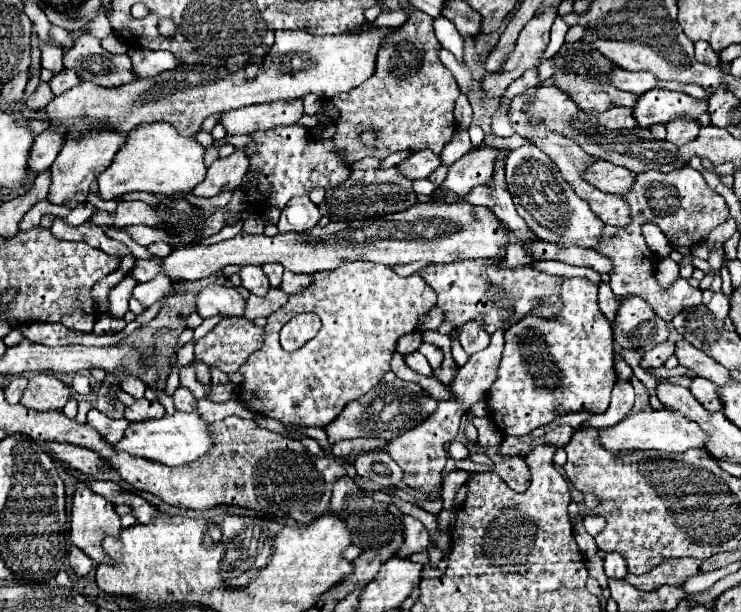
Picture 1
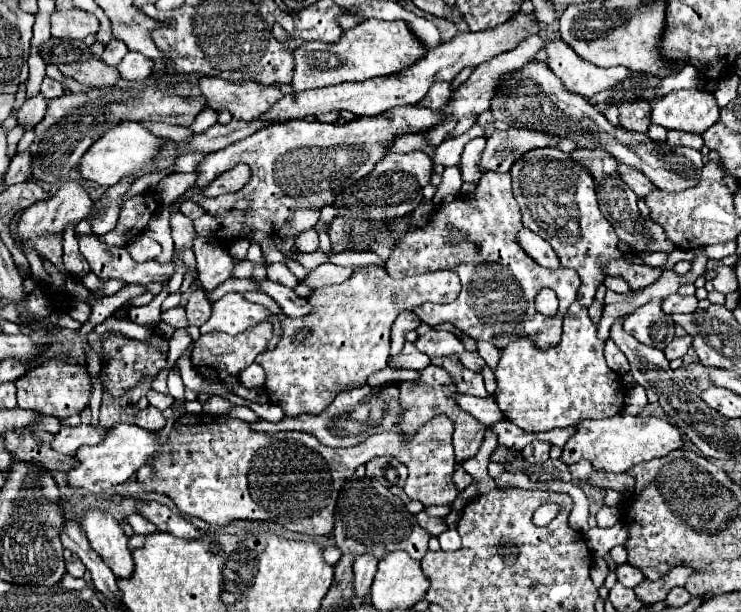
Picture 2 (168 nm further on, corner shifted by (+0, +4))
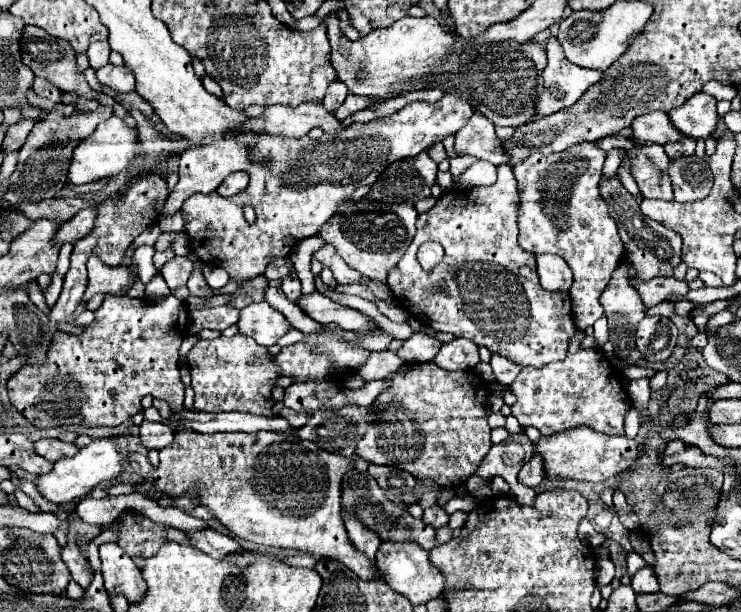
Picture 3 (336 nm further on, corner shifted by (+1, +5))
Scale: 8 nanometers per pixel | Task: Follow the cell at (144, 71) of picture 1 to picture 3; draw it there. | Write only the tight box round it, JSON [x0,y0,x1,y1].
[96,65,134,93]

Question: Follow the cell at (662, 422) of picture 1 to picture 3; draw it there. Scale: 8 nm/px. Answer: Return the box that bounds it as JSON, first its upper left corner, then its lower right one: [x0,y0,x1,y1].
[534,427,640,481]

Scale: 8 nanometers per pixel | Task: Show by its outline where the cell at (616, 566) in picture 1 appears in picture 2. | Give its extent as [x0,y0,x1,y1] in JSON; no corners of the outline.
[615,564,645,588]

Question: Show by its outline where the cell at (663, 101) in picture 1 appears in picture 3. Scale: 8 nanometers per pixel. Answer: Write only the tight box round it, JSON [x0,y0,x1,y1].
[668,93,720,139]

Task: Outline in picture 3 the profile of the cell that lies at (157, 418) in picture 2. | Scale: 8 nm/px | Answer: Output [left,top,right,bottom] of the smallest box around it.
[140,421,174,449]

